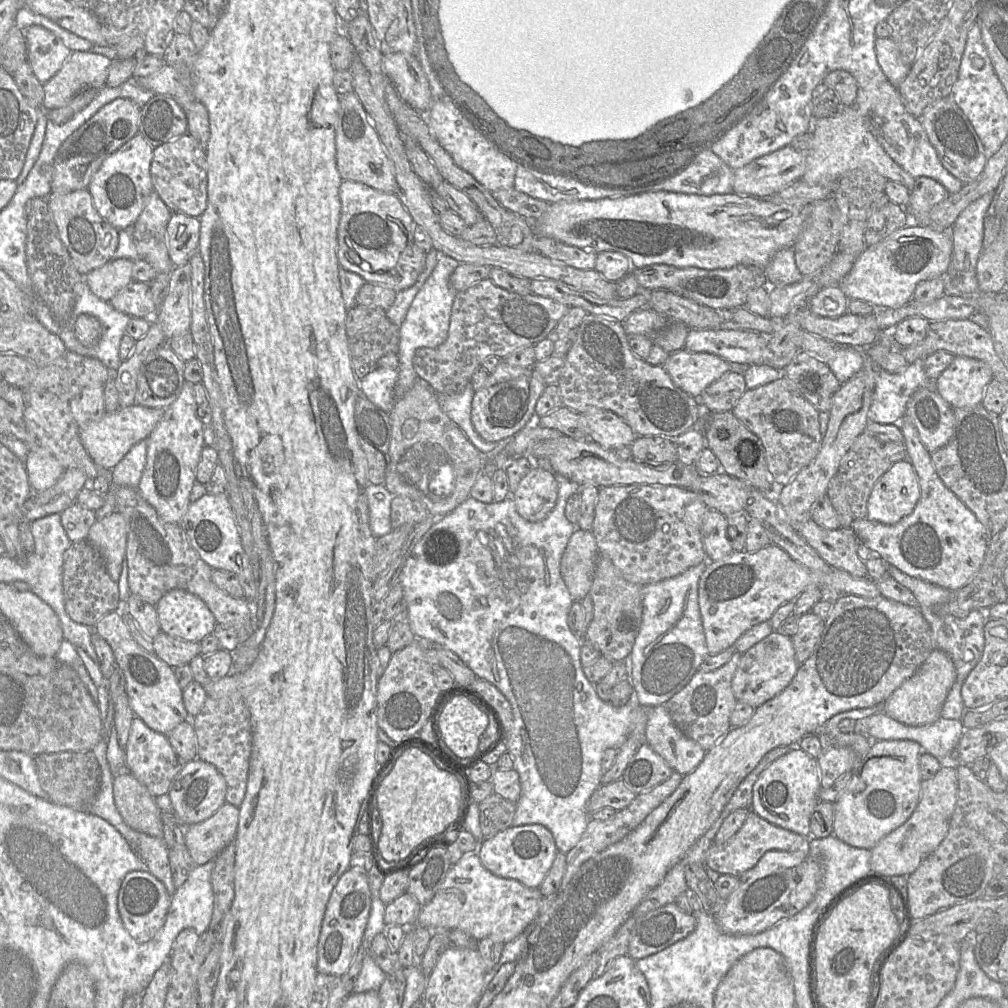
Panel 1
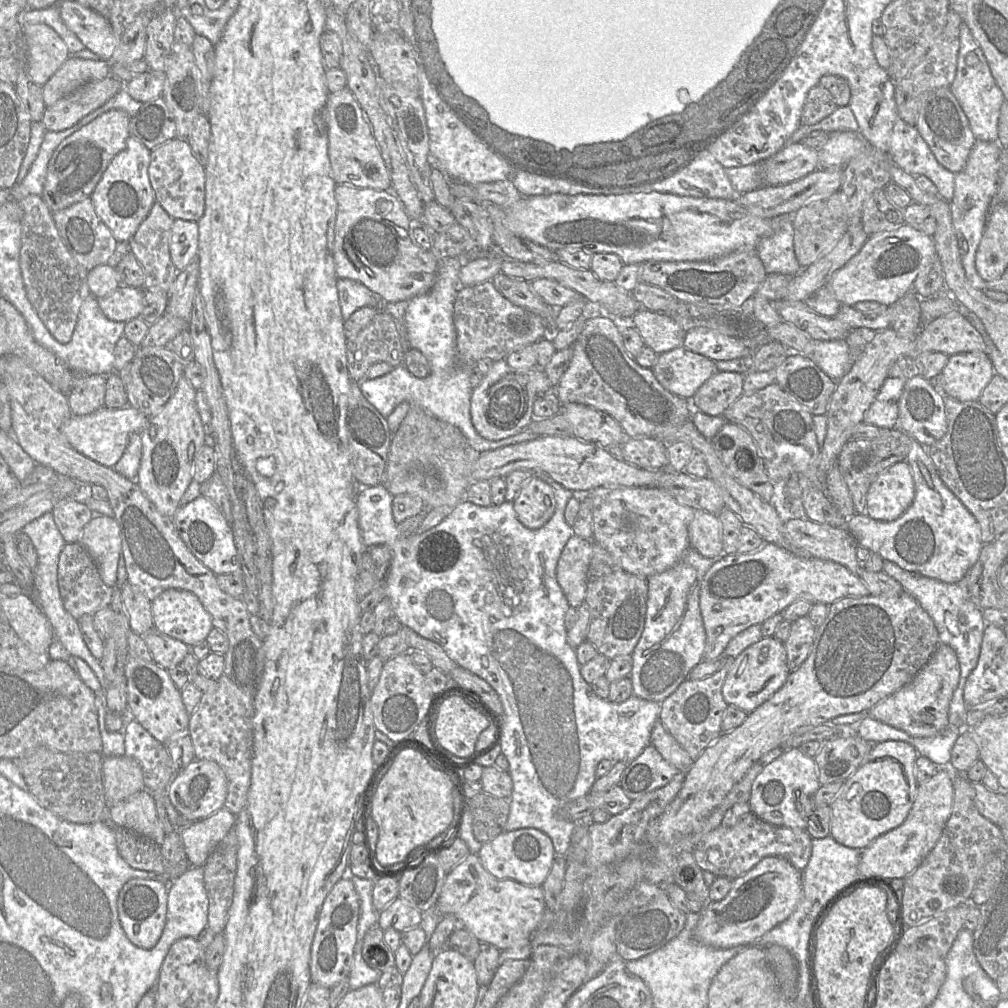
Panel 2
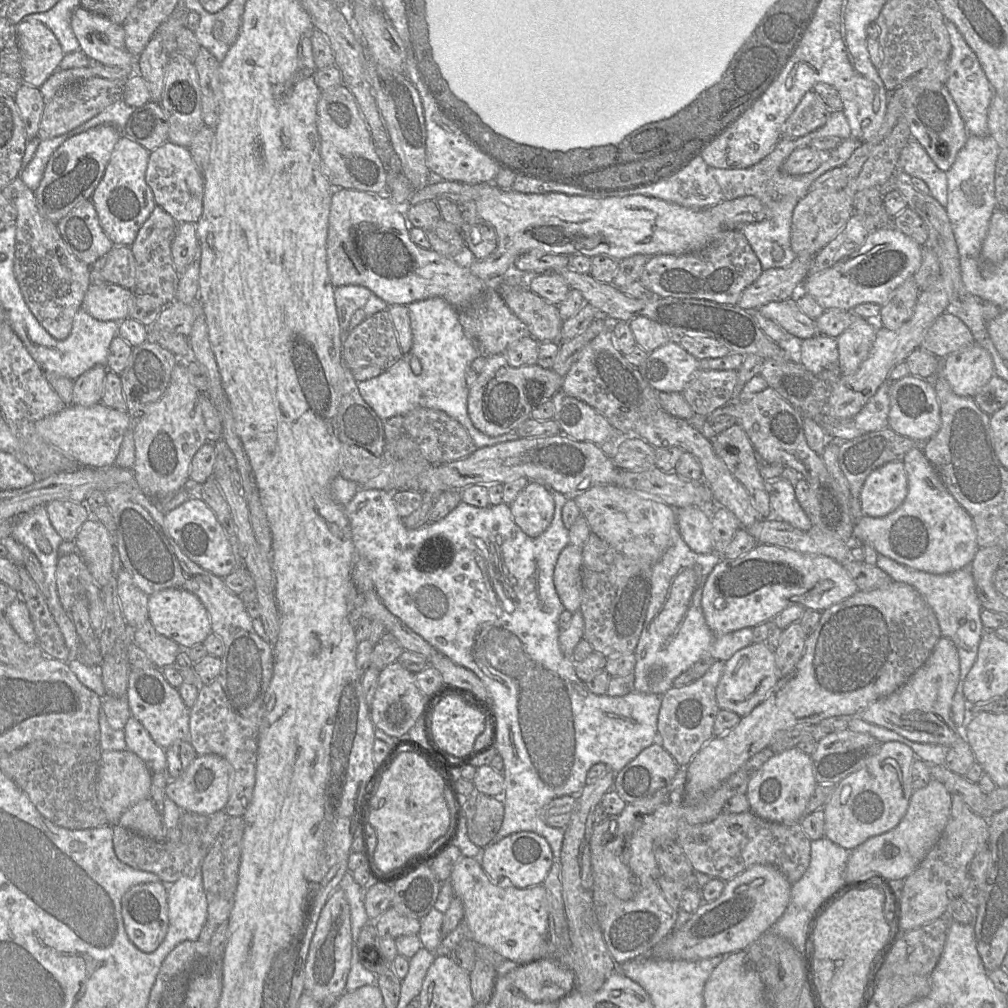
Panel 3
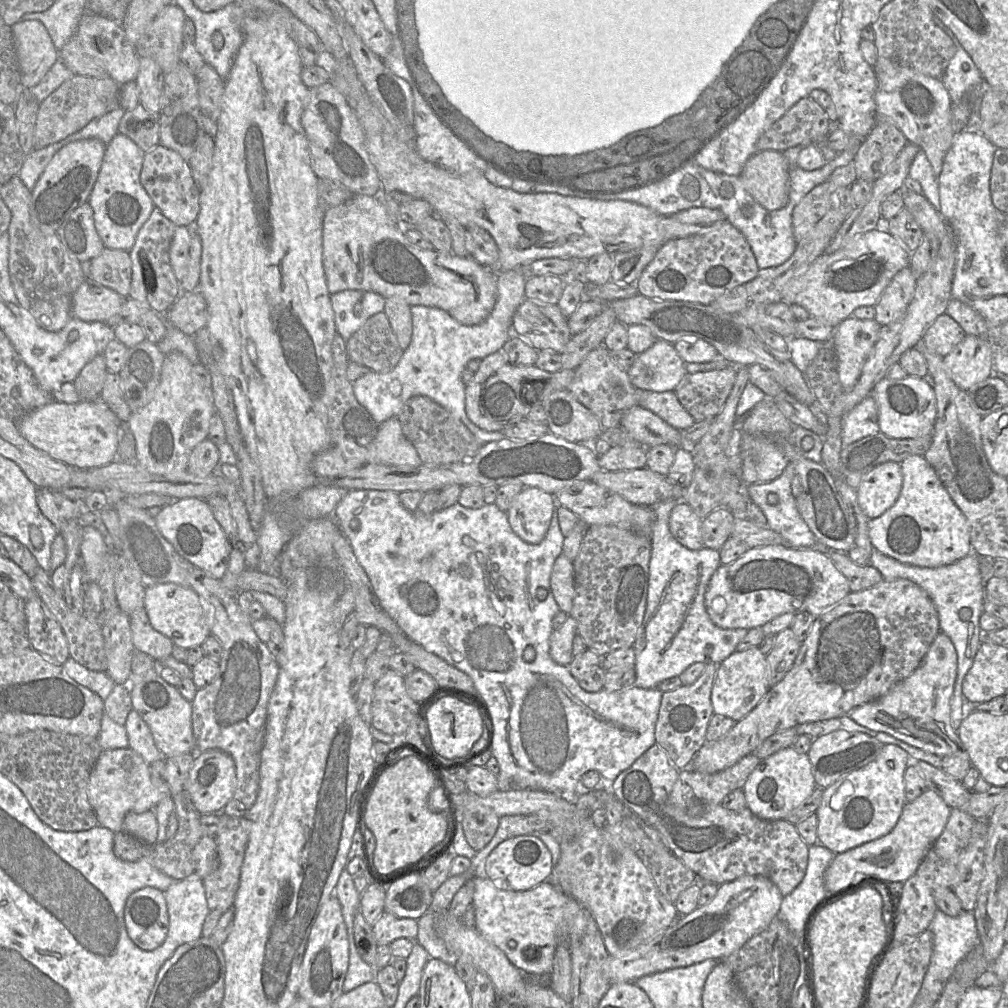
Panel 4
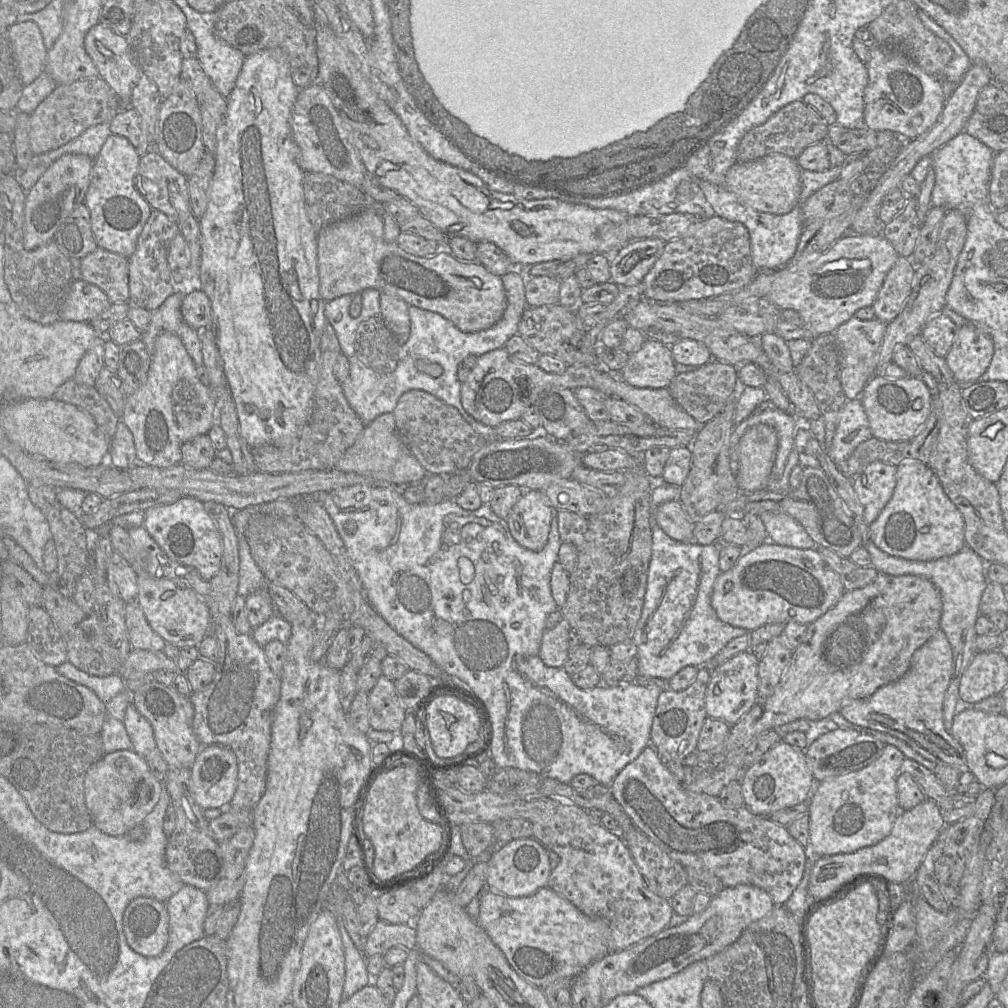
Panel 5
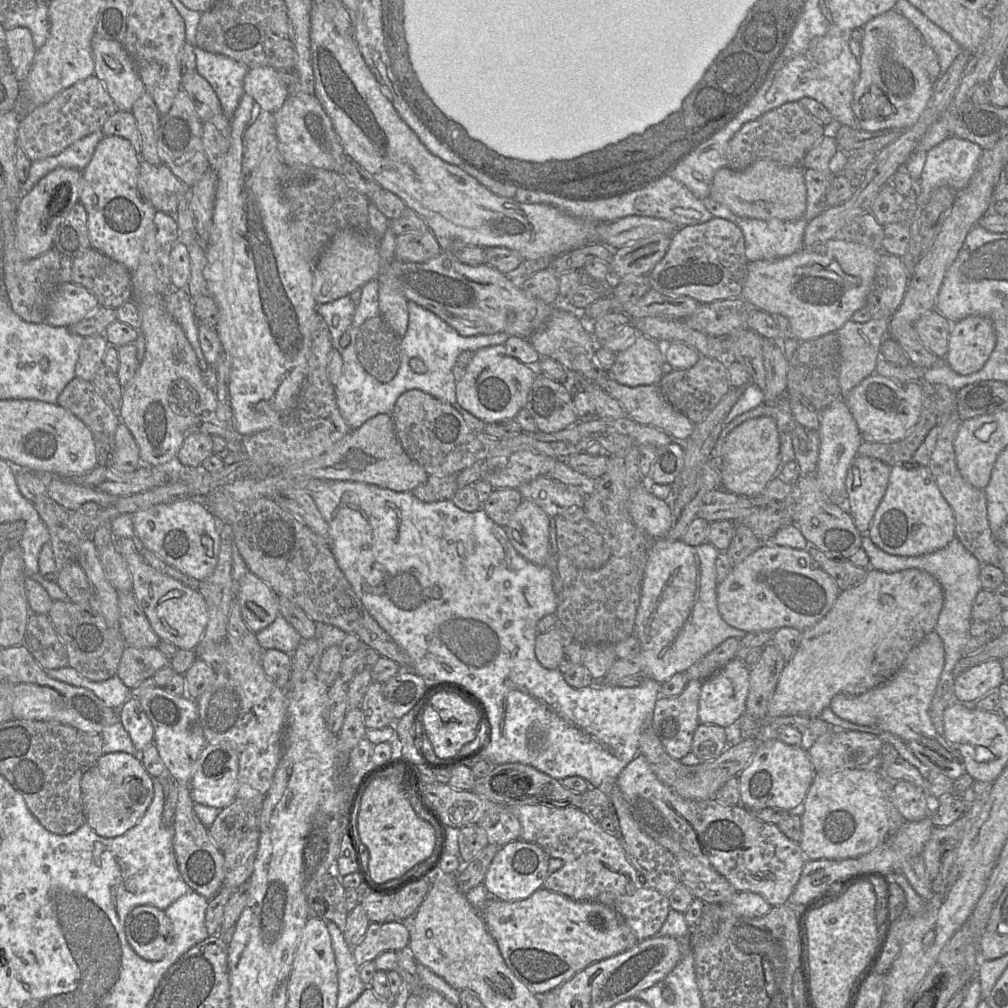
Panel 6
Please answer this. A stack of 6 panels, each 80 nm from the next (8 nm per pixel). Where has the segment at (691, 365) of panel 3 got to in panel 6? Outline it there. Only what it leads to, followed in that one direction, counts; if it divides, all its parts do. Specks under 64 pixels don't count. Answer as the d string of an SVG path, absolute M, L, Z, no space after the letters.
M639 334L625 350L617 353L609 377L629 387L658 385L664 375L664 346Z

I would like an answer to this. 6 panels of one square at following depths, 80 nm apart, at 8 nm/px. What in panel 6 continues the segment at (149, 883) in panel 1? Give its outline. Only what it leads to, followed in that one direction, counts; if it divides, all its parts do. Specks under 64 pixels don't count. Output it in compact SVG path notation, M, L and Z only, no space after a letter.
M154 905L134 907L126 917L125 934L132 949L149 961L163 959L173 938L170 919Z

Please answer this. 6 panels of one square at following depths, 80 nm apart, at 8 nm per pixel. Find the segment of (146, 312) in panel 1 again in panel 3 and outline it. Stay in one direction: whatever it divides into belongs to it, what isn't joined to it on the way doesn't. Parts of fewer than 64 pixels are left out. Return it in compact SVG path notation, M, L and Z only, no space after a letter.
M90 283L80 308L97 320L120 322L128 318L134 299L130 289L116 284Z

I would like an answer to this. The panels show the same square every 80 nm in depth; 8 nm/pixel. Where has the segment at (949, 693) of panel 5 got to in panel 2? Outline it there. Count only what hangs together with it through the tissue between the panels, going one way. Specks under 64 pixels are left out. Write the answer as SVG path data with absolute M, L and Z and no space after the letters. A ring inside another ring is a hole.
M884 560L882 571L898 581L904 591L916 599L932 618L940 643L950 646L955 651L960 665L960 678L950 700L948 720L950 724L959 727L960 732L964 728L972 728L973 726L965 724L967 704L964 701L963 693L966 679L978 663L986 622L983 618L983 610L970 598L966 578L964 577L956 583L945 583L904 570L888 560ZM960 615L966 617L965 623L959 621Z

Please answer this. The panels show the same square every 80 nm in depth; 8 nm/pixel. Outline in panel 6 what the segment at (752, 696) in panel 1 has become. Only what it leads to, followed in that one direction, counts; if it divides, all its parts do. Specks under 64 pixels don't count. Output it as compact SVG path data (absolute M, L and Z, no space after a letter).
M734 658L720 670L703 681L698 707L698 718L701 724L717 724L724 728L738 723L738 719L746 710L746 700L749 692L750 668L744 660Z

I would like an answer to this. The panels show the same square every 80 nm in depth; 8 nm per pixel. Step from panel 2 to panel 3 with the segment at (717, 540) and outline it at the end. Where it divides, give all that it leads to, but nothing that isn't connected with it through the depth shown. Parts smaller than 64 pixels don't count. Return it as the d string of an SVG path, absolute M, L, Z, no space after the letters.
M699 507L676 509L676 526L684 542L698 554L713 552L710 515Z

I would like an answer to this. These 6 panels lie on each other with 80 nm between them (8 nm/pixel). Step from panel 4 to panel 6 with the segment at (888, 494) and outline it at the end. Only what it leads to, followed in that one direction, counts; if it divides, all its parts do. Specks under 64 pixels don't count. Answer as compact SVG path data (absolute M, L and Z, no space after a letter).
M857 456L848 470L848 512L862 535L868 535L876 509L887 490L890 470L884 462L862 456Z

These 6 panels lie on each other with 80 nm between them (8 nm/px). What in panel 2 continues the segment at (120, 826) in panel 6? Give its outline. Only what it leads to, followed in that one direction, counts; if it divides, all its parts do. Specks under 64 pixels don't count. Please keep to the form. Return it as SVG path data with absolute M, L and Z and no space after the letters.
M125 755L104 757L102 772L108 807L145 789L142 768L133 758Z

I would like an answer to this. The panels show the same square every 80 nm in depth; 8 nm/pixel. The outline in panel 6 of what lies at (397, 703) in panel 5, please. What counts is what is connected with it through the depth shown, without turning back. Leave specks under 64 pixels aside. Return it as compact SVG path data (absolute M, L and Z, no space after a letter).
M372 682L368 687L360 708L364 716L364 724L367 729L380 729L388 725L394 725L395 720L389 704L383 694L383 683Z

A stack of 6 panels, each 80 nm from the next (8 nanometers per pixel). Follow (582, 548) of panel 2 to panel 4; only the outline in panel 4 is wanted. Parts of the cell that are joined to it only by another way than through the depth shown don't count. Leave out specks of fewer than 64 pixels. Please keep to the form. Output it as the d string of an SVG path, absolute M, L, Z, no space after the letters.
M562 553L553 565L550 585L558 607L569 614L575 596L575 571L573 562Z

